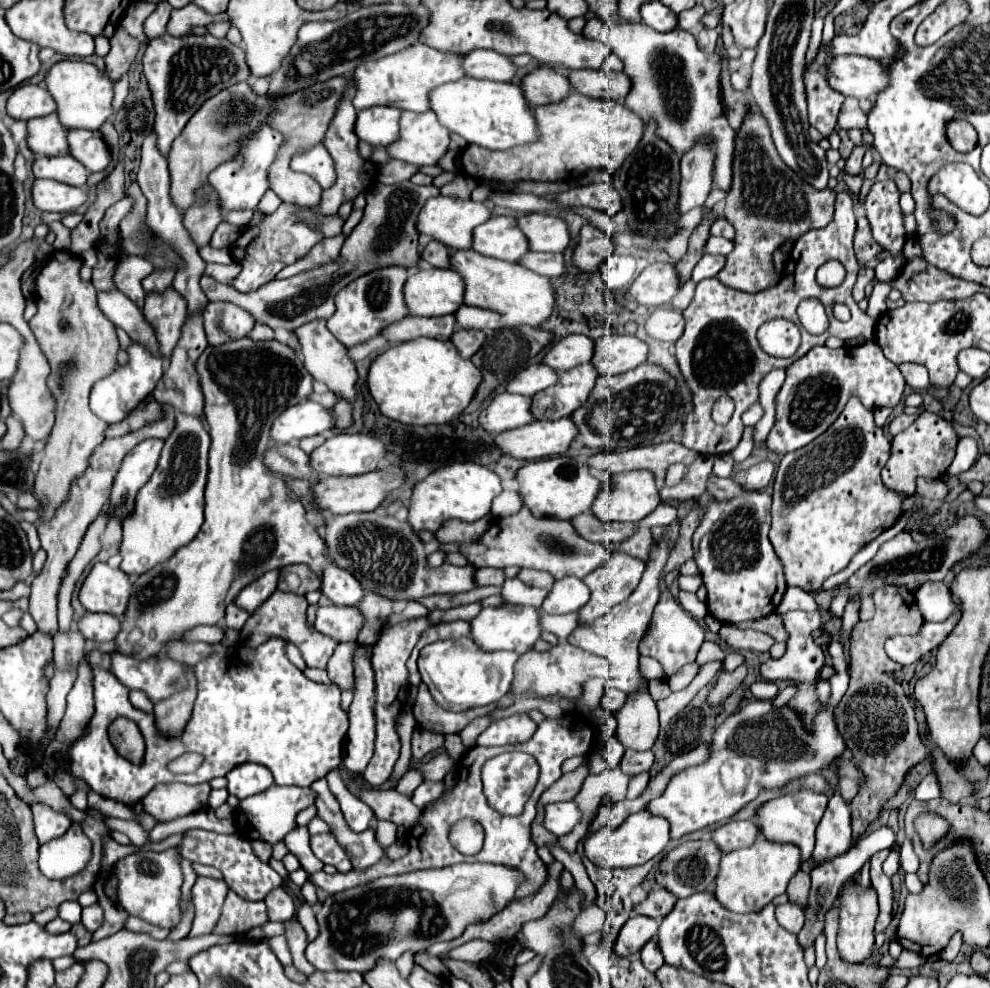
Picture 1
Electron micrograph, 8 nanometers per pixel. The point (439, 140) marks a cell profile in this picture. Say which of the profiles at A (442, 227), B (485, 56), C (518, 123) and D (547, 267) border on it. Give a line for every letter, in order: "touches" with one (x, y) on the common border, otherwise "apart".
A: apart
B: apart
C: touches (439, 121)
D: apart

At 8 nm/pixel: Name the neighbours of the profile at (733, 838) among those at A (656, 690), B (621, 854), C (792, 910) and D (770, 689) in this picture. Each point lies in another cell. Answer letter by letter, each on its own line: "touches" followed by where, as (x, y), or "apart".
A: apart
B: apart
C: apart
D: apart

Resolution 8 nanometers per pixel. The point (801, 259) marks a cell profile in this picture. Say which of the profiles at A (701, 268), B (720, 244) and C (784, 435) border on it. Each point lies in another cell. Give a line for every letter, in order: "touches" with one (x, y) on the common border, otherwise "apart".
A: touches (706, 279)
B: apart
C: touches (804, 355)

